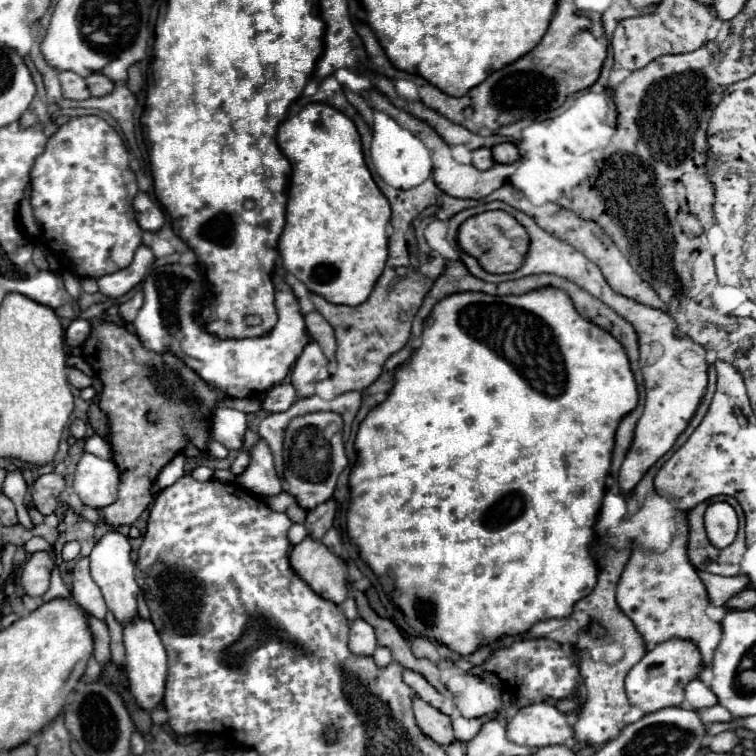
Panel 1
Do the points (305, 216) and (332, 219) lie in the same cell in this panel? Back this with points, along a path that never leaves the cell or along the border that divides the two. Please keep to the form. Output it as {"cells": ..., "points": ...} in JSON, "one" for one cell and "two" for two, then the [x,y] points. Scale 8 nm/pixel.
{"cells":"one","points":[[317,213]]}

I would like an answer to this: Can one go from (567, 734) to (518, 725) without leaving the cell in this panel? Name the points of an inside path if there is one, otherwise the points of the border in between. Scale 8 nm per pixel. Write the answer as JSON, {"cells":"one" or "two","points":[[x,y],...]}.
{"cells":"one","points":[[543,729]]}

